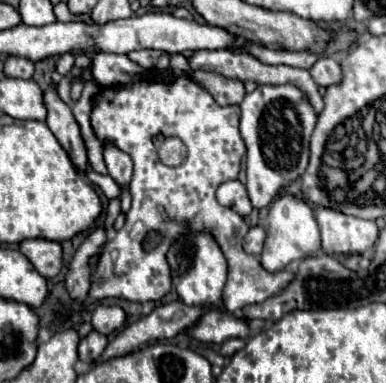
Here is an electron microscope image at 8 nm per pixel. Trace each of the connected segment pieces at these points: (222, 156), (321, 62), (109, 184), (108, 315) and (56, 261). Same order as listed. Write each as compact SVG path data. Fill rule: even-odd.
M188 77L176 79L168 85L162 81L140 81L126 87L100 89L100 93L94 97L94 107L92 107L92 117L90 117L92 129L96 131L100 141L112 141L116 147L120 147L132 157L134 161L134 175L130 181L132 207L126 213L126 223L116 233L114 241L108 241L102 245L100 263L96 263L96 271L92 271L92 283L90 283L88 299L84 301L84 305L96 303L106 297L124 297L128 301L140 301L140 303L162 299L172 287L170 267L166 263L166 251L182 235L186 227L190 227L192 231L210 231L216 237L218 245L222 247L222 253L228 261L228 281L224 287L224 307L228 311L236 313L244 305L262 303L264 299L278 295L280 291L284 291L284 287L288 287L294 271L290 269L282 269L276 273L264 271L258 257L244 253L242 239L246 237L250 227L246 225L244 217L240 217L236 211L220 205L214 195L220 183L238 177L242 157L246 153L246 145L238 131L238 119L240 119L240 107L218 105L206 89L202 89L194 79L188 79ZM158 135L178 137L184 141L184 145L188 147L188 157L182 165L166 167L164 163L160 163L158 151L154 145L154 139Z
M318 57L318 61L310 67L310 75L312 75L314 83L320 85L320 87L334 85L342 79L340 65L334 57Z
M88 167L88 171L86 171L86 177L88 177L88 181L90 183L96 183L102 191L104 191L104 195L108 197L108 199L118 199L120 197L120 185L110 177L110 175L98 175L98 173L94 173L92 171L92 167Z
M98 305L92 315L92 327L104 335L120 331L126 323L126 313L118 305Z
M26 239L20 243L20 251L30 259L40 275L46 279L56 277L62 269L62 245L48 239Z

